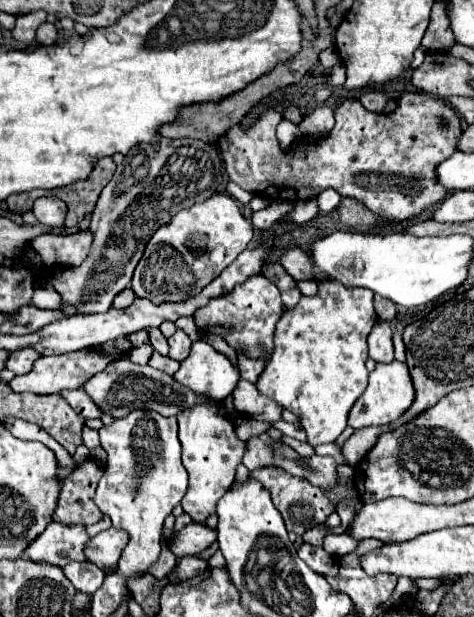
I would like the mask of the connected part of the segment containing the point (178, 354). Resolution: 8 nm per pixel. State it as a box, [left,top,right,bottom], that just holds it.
[169,330,191,360]

